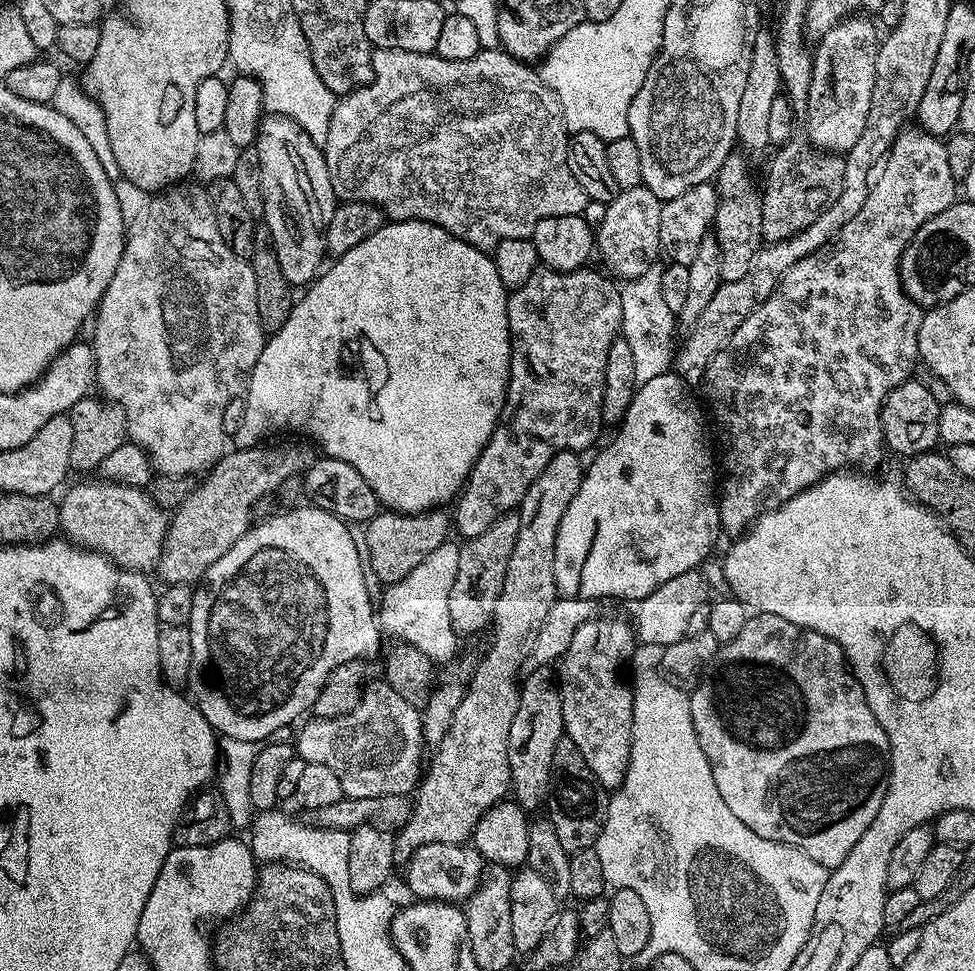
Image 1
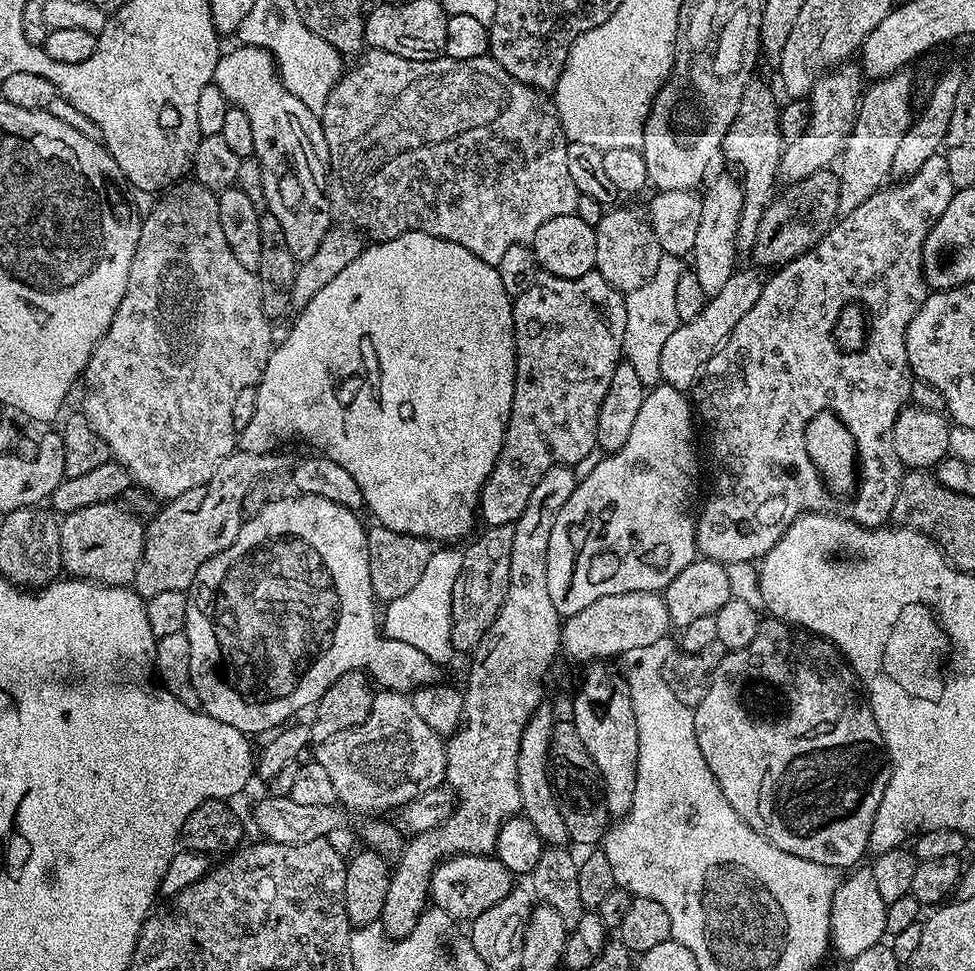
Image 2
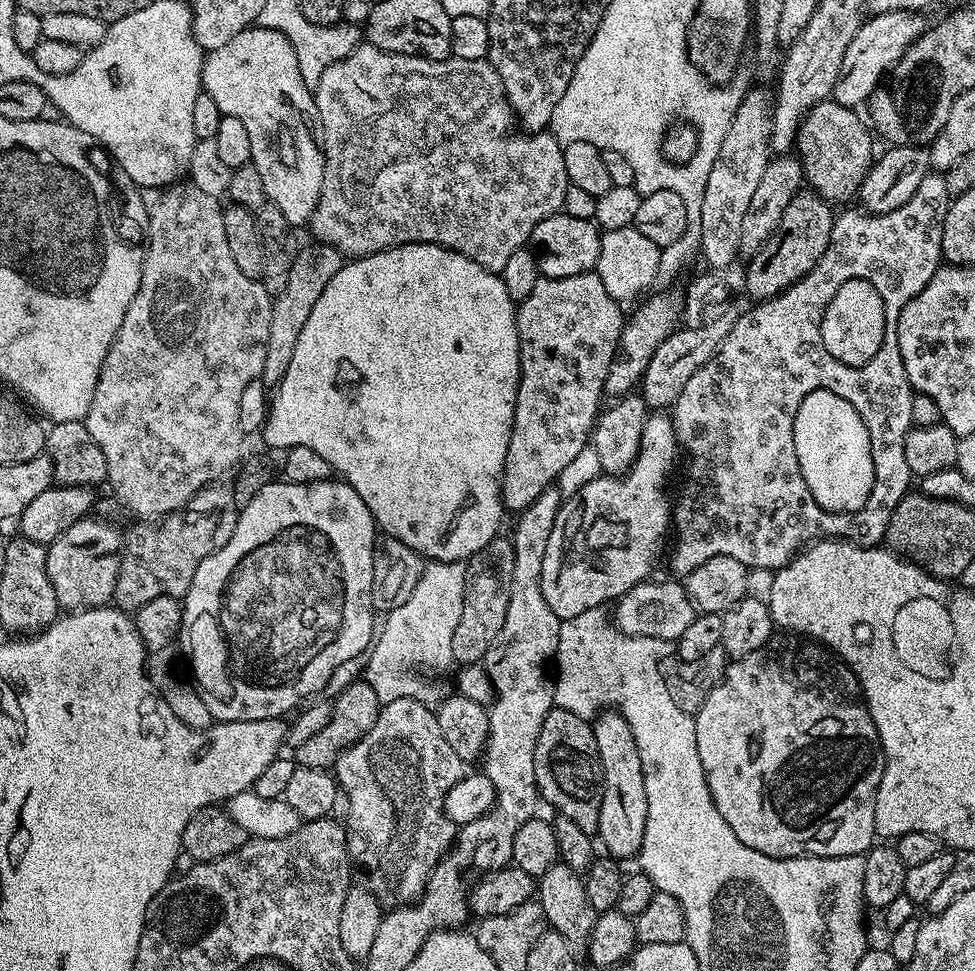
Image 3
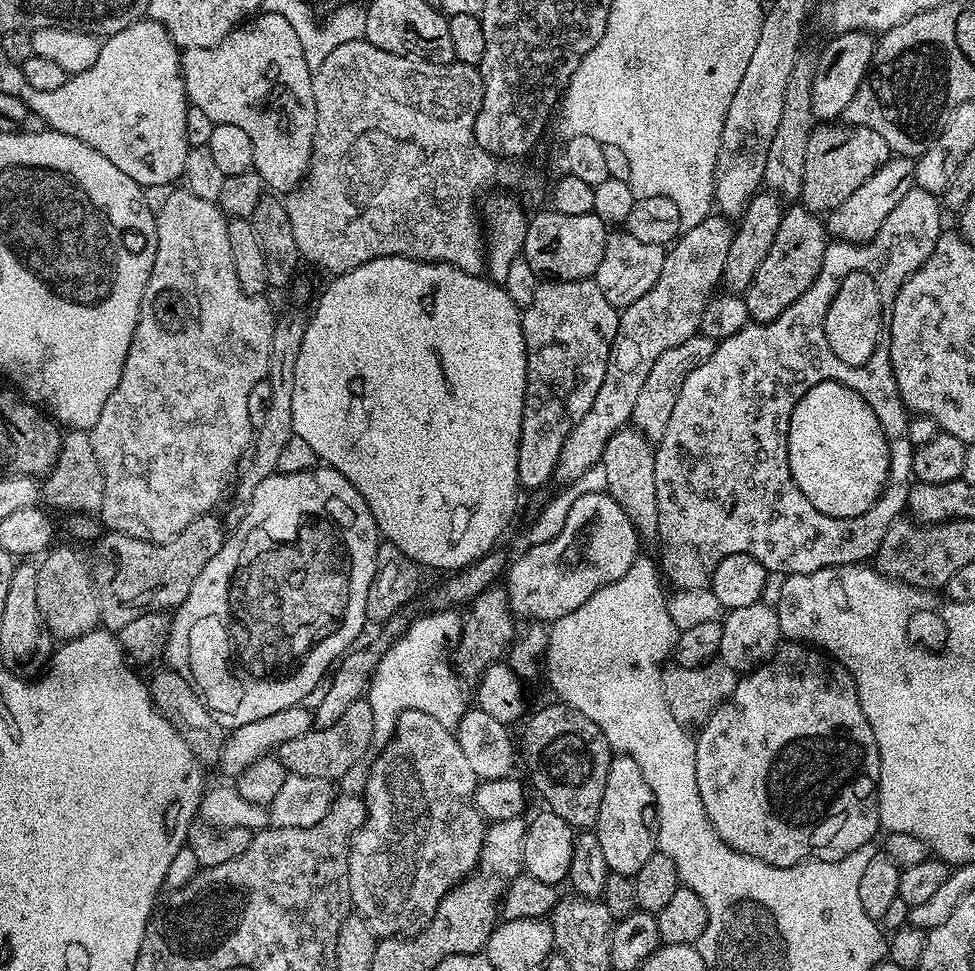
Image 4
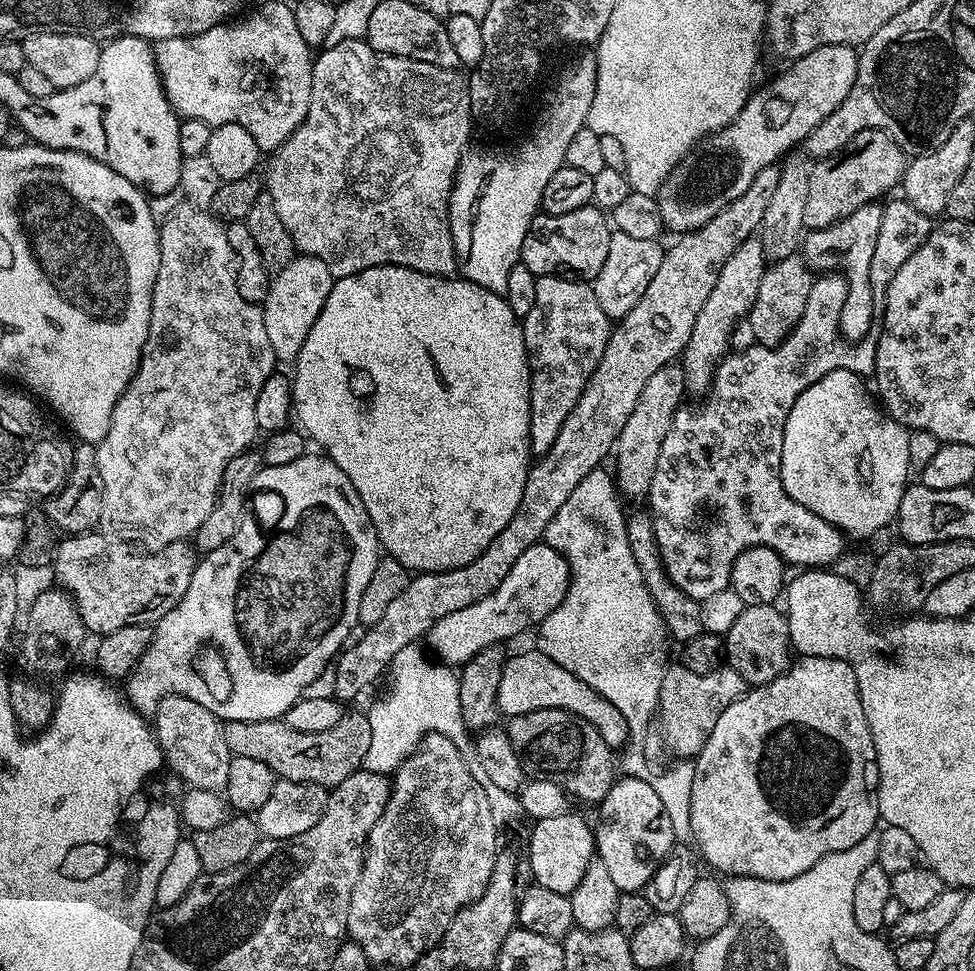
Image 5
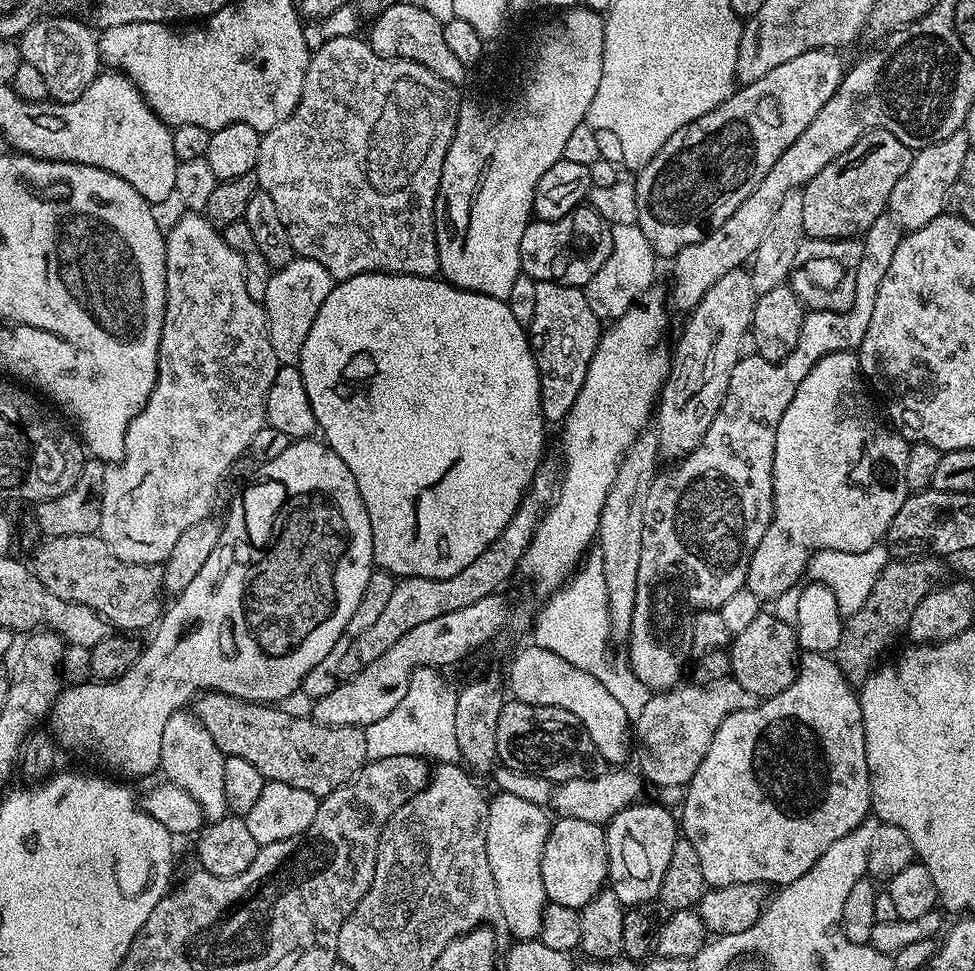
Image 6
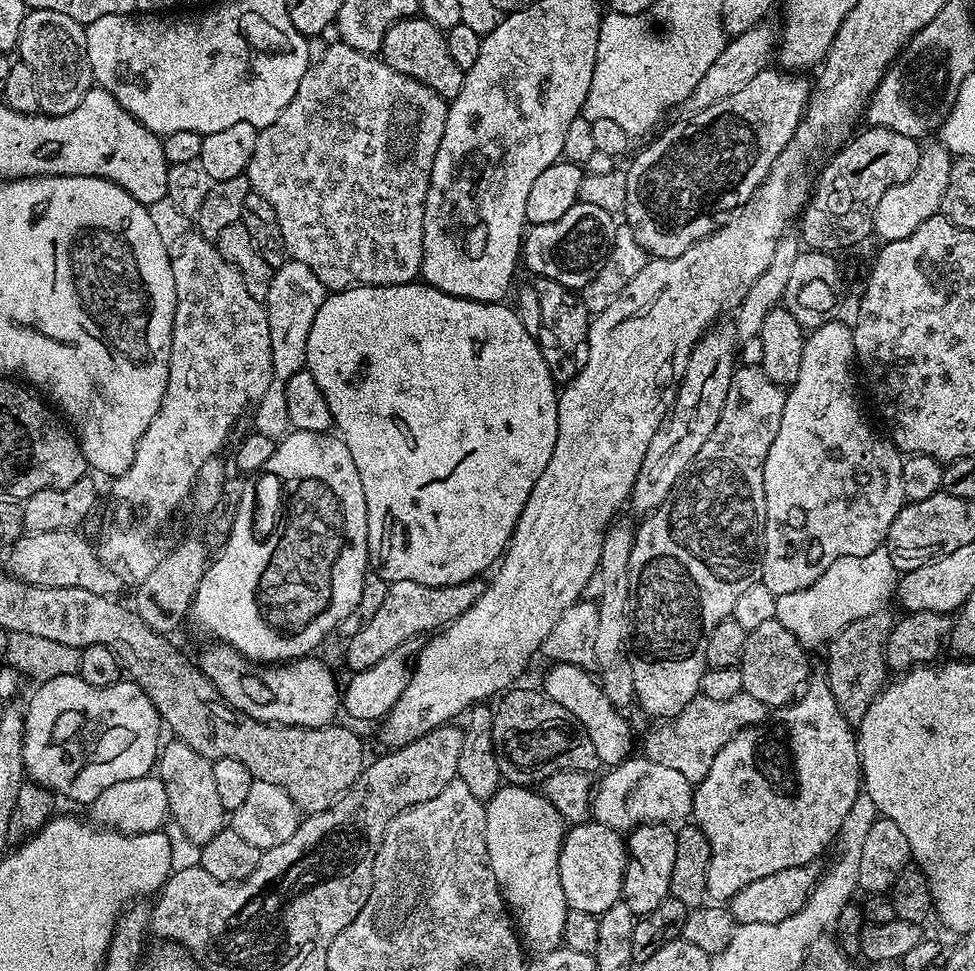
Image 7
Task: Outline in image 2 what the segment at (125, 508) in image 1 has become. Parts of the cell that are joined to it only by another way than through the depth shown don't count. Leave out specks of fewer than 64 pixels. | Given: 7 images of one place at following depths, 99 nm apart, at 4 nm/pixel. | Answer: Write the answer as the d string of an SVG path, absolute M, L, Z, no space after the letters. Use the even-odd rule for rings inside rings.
M119 503L95 504L67 513L60 520L60 563L69 577L90 580L98 584L128 586L136 579L136 568L144 549L145 525L135 512L128 512Z

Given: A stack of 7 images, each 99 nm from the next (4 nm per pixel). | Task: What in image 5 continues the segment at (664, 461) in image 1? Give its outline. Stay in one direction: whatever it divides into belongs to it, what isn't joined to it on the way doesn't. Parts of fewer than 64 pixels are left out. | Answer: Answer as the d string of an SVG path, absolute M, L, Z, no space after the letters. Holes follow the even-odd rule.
M548 542L530 546L530 550L514 562L510 574L502 578L502 586L498 586L494 594L486 594L486 598L474 602L474 606L465 606L462 610L454 610L454 614L446 614L446 618L438 618L428 631L426 643L444 664L463 666L474 654L495 644L503 645L504 640L512 640L527 628L535 629L540 625L562 602L569 579L568 561L559 548Z

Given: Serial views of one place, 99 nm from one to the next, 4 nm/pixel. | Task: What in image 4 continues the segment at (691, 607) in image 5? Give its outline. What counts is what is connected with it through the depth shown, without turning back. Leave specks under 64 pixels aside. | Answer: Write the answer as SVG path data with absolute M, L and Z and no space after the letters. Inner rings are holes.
M634 426L620 428L612 435L610 442L602 450L601 466L606 469L606 491L622 506L636 528L641 541L655 541L659 537L658 502L654 490L654 451L653 443L646 439Z

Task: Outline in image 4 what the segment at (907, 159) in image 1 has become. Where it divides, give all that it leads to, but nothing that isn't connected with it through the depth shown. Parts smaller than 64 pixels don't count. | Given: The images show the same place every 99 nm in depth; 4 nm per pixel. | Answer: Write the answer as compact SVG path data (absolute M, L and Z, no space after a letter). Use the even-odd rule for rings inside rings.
M914 186L906 198L890 210L890 218L882 222L882 230L878 230L872 240L862 244L832 240L824 252L818 278L814 278L810 290L806 290L798 302L786 306L786 310L770 322L748 322L745 328L737 327L730 338L717 343L714 354L710 354L702 366L690 370L686 382L682 382L682 394L678 394L678 402L674 402L670 422L666 422L666 434L662 434L654 448L654 490L660 531L658 544L664 547L662 572L676 583L677 589L705 587L711 581L718 562L731 552L768 552L766 567L772 574L811 574L823 568L863 564L875 557L886 530L905 515L910 485L914 480L914 449L907 436L910 413L898 394L898 384L894 382L894 370L888 357L890 322L884 318L878 326L878 342L876 352L872 352L872 360L868 360L864 368L848 368L848 364L840 364L840 358L832 349L827 329L830 321L828 308L843 279L851 272L862 271L868 272L877 284L883 303L891 306L898 290L919 270L922 262L934 254L934 246L942 234L940 212L942 204L937 193ZM827 380L837 380L863 396L884 427L884 436L888 440L888 481L884 483L884 493L876 499L874 506L870 506L870 510L866 510L866 514L854 518L834 518L819 512L814 502L798 490L790 474L788 435L792 411L806 390Z

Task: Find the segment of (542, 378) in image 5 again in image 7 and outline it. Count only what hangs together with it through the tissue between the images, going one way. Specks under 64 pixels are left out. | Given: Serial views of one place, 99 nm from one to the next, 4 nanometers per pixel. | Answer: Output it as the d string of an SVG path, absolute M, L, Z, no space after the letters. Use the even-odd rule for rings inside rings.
M539 278L534 287L538 294L538 307L542 309L542 326L538 337L542 358L546 358L553 381L563 386L580 373L582 366L586 366L590 314L579 295L573 289L562 286L562 282Z

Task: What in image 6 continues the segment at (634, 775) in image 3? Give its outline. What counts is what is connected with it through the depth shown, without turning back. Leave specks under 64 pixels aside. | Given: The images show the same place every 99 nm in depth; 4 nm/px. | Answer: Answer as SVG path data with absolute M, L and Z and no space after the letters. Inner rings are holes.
M644 803L618 810L604 833L608 847L608 884L626 906L651 904L659 897L662 878L666 878L666 866L670 866L670 854L674 854L674 842L678 839L674 812L660 804Z

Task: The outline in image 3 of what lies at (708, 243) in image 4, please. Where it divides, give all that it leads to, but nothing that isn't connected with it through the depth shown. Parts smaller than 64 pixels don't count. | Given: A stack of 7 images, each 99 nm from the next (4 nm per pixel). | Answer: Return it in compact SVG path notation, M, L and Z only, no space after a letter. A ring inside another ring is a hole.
M654 296L650 300L645 299L640 309L633 316L629 315L624 322L624 329L620 335L620 350L617 352L614 362L610 366L610 374L606 376L605 393L609 397L619 398L629 395L633 391L632 388L641 383L644 379L644 371L646 366L650 366L650 358L654 358L654 350L658 346L662 346L662 342L666 342L666 338L674 331L682 320L682 304L679 299L675 300L672 296Z

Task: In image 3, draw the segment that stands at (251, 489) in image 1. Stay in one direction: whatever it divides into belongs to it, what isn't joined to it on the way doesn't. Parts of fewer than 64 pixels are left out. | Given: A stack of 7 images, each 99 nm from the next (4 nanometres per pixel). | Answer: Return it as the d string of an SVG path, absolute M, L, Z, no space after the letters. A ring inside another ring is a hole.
M217 482L205 486L185 508L171 512L155 522L140 522L137 528L126 532L126 543L120 557L120 569L118 570L118 582L116 583L115 607L121 610L135 610L146 606L146 602L154 602L159 596L175 596L183 598L190 590L190 582L194 582L194 574L198 566L210 554L222 550L226 542L230 542L230 534L234 534L238 511L234 504L232 484Z

